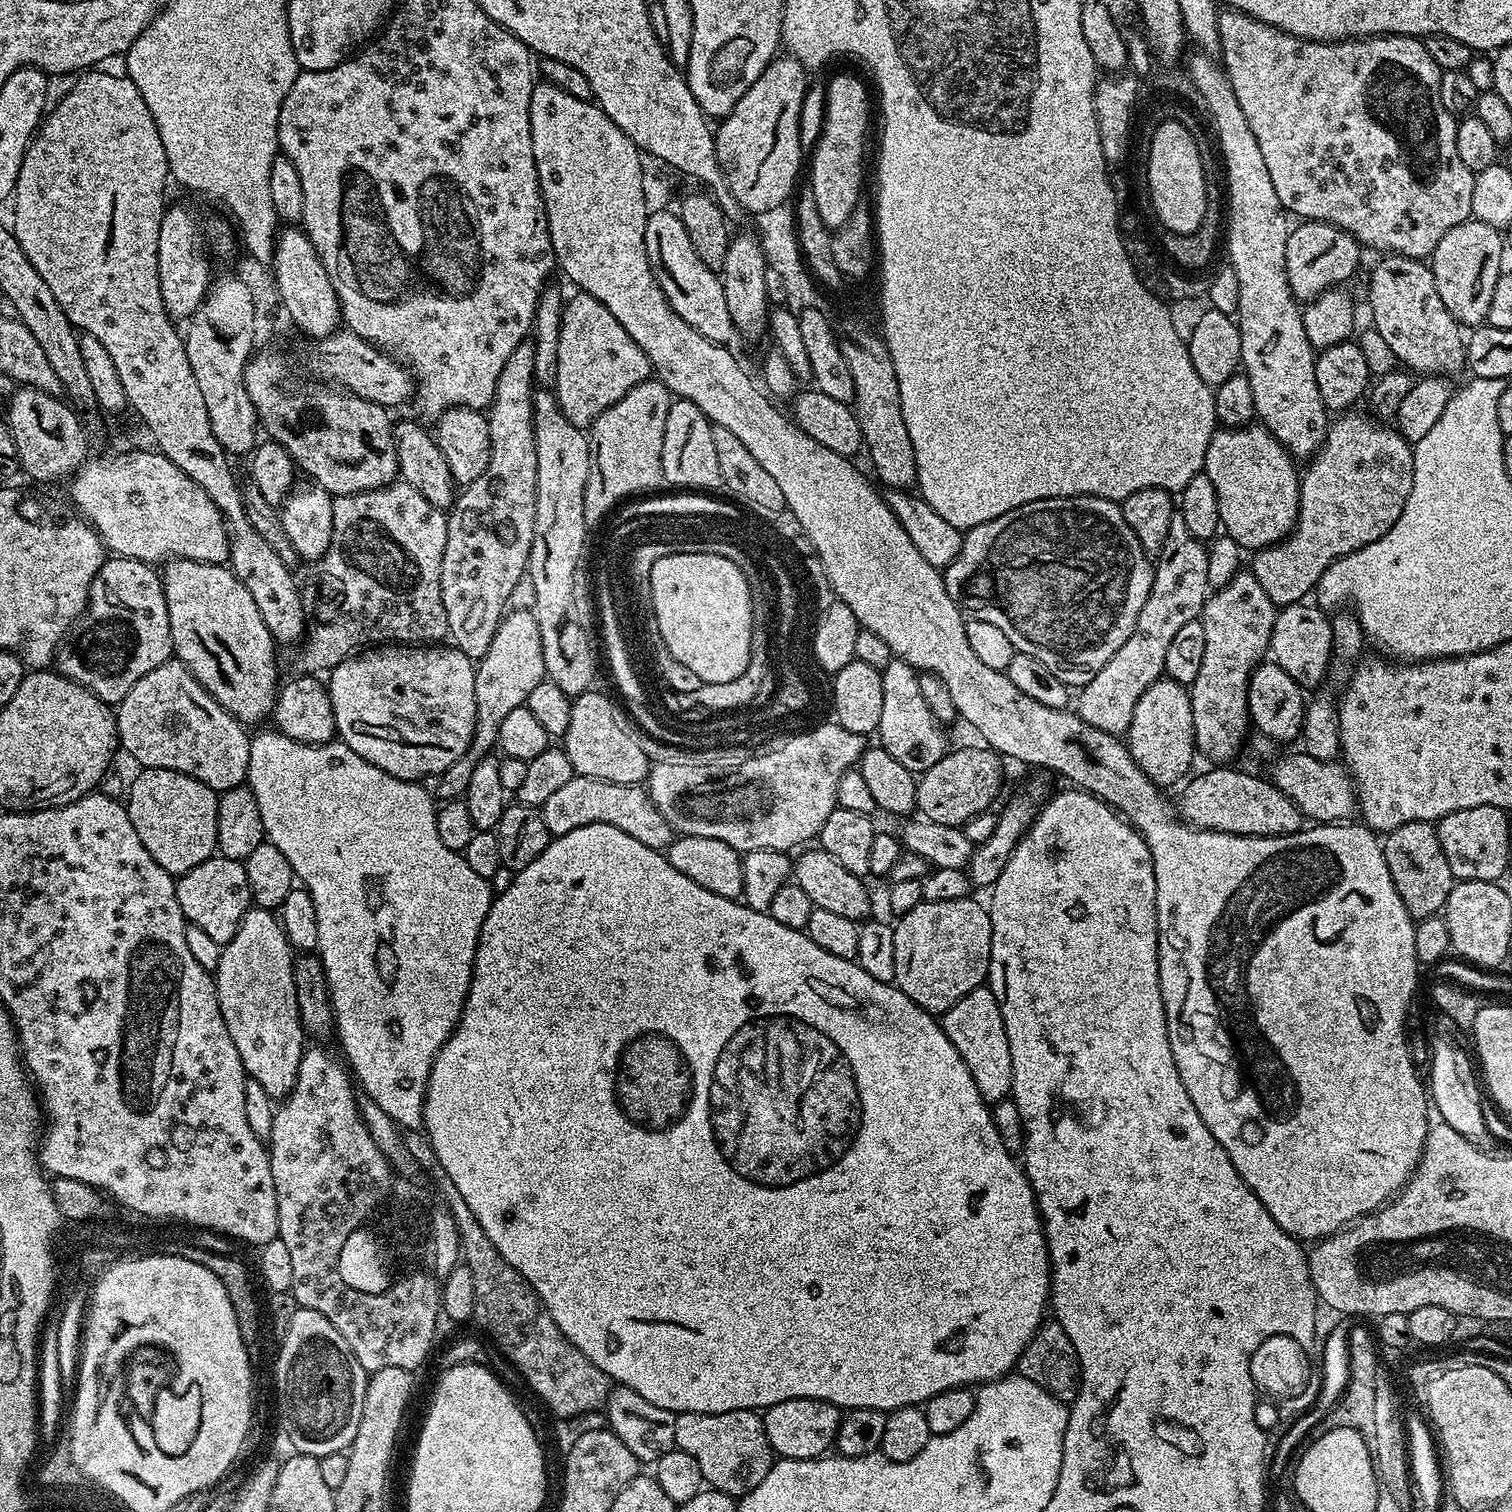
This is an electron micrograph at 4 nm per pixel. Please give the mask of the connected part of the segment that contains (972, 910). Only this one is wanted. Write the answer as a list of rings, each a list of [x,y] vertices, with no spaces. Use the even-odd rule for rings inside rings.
[[[975,898],[954,902],[930,902],[921,900],[914,910],[895,921],[894,934],[894,983],[922,1010],[943,1014],[970,990],[981,987],[987,981],[990,970],[990,946],[992,923],[987,907]]]

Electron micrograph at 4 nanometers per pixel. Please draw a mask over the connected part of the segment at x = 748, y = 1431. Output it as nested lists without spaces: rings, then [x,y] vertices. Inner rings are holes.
[[[751,1408],[710,1414],[682,1412],[674,1422],[675,1447],[690,1454],[702,1469],[702,1478],[709,1489],[739,1498],[754,1490],[766,1478],[774,1463],[774,1453],[766,1438],[764,1417]]]

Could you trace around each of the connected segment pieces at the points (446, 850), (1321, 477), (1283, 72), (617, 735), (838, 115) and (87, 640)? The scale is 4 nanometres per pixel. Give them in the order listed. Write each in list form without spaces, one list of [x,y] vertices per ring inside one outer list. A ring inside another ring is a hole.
[[[269,730],[257,736],[255,733],[251,741],[246,787],[254,794],[254,798],[258,798],[258,810],[262,813],[267,843],[278,846],[278,850],[286,854],[286,862],[290,862],[293,877],[307,888],[310,898],[314,898],[314,910],[318,910],[318,957],[328,980],[334,1032],[340,1035],[340,1044],[344,1047],[343,1059],[362,1092],[372,1098],[394,1123],[404,1130],[419,1129],[424,1123],[424,1097],[428,1095],[428,1075],[432,1063],[436,1061],[440,1048],[452,1037],[452,1031],[464,1013],[476,951],[480,945],[482,922],[492,905],[494,888],[492,892],[492,884],[481,875],[474,874],[463,855],[450,850],[450,846],[445,846],[442,838],[438,838],[438,804],[433,793],[424,789],[423,783],[386,774],[386,770],[366,762],[366,758],[354,754],[348,744],[336,738],[327,744],[303,744],[294,738],[286,738],[278,731]]]
[[[1348,410],[1337,415],[1328,425],[1328,433],[1319,448],[1307,461],[1308,469],[1303,469],[1300,477],[1300,519],[1298,530],[1289,532],[1285,540],[1271,544],[1251,553],[1250,571],[1258,578],[1266,598],[1277,606],[1298,604],[1304,596],[1313,591],[1322,574],[1334,561],[1366,546],[1378,542],[1402,514],[1406,498],[1414,486],[1413,445],[1395,427],[1373,418],[1371,415]]]
[[[1235,10],[1221,11],[1218,18],[1218,34],[1223,70],[1234,90],[1234,98],[1238,98],[1238,106],[1242,106],[1242,114],[1246,114],[1246,123],[1258,142],[1258,150],[1262,150],[1270,182],[1274,182],[1278,202],[1285,213],[1293,217],[1300,216],[1296,218],[1301,221],[1321,220],[1332,224],[1343,232],[1349,232],[1365,249],[1377,248],[1380,254],[1409,256],[1415,260],[1431,257],[1438,242],[1442,242],[1442,238],[1450,234],[1454,226],[1470,219],[1476,177],[1473,172],[1466,170],[1466,165],[1458,154],[1458,120],[1450,114],[1450,110],[1446,110],[1446,106],[1442,106],[1442,98],[1438,94],[1441,70],[1434,62],[1434,58],[1430,58],[1430,50],[1426,50],[1423,39],[1414,36],[1366,36],[1331,42],[1303,40],[1282,31],[1281,28],[1275,28],[1273,24],[1267,24],[1258,18],[1247,16],[1245,12]]]
[[[596,691],[581,692],[566,713],[569,726],[562,737],[562,747],[570,758],[573,773],[606,782],[643,785],[648,779],[650,759],[643,746],[620,725],[611,698]]]
[[[836,76],[828,84],[828,101],[824,104],[824,129],[820,132],[820,141],[816,144],[816,153],[812,156],[812,180],[810,187],[814,190],[814,202],[818,202],[818,214],[822,214],[822,222],[833,230],[840,228],[850,218],[850,214],[861,203],[860,187],[864,184],[864,139],[868,136],[868,92],[864,84],[856,76]]]
[[[113,555],[105,559],[90,586],[84,615],[61,643],[54,661],[61,676],[78,682],[102,703],[119,706],[134,682],[173,659],[170,614],[161,573],[143,560]]]

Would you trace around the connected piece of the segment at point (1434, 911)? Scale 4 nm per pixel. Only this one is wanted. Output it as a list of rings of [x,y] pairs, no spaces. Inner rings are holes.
[[[1426,820],[1406,822],[1406,826],[1398,826],[1387,833],[1382,843],[1390,878],[1394,878],[1398,898],[1402,898],[1402,906],[1406,906],[1413,921],[1443,913],[1454,881],[1450,862],[1446,862],[1446,854],[1442,854],[1442,842],[1438,842],[1435,823]]]

